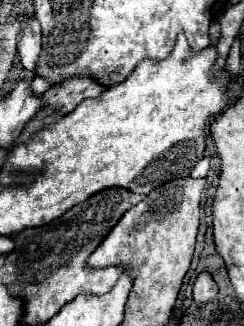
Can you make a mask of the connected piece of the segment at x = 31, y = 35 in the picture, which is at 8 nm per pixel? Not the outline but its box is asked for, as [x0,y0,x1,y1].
[19,18,41,72]

